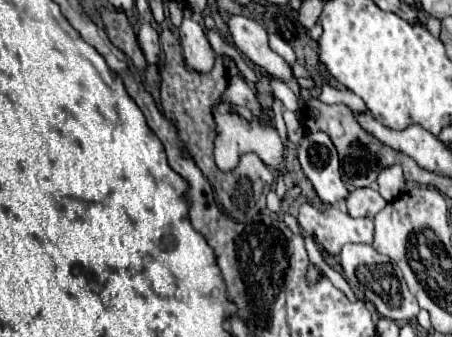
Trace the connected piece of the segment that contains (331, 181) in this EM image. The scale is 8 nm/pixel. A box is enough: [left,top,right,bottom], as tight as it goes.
[298,132,348,204]

